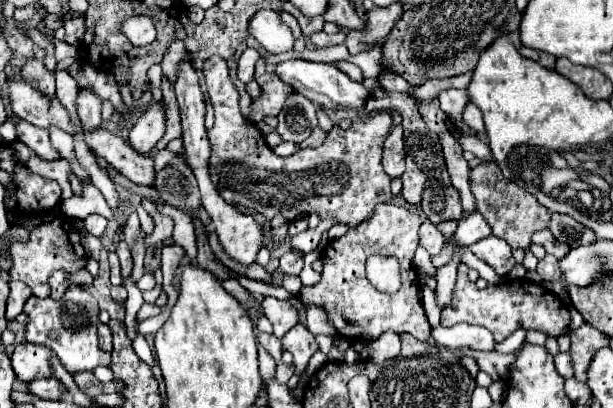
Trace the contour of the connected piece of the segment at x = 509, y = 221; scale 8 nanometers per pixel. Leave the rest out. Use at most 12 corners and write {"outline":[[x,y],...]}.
{"outline":[[496,162],[472,168],[476,210],[512,248],[548,228],[550,212]]}

